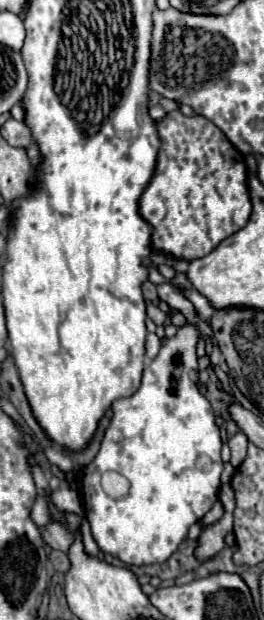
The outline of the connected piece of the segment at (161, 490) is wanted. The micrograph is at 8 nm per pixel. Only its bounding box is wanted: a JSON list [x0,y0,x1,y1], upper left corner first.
[82,325,222,565]

